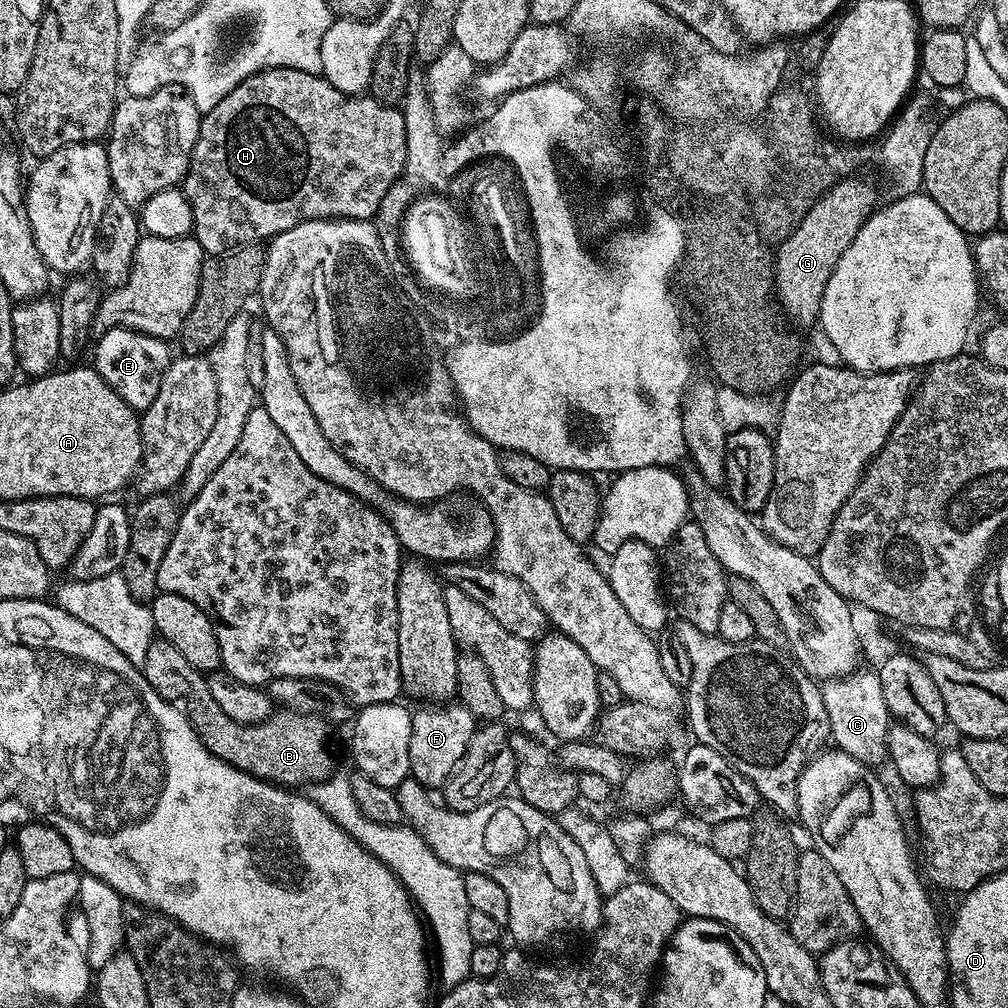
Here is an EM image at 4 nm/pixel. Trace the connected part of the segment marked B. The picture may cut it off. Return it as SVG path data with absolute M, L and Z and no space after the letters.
M153 638L150 642L142 671L152 689L167 704L175 704L188 719L202 746L206 746L212 756L226 761L232 768L278 786L294 786L290 784L324 778L333 771L332 756L328 753L329 725L321 717L295 716L292 712L280 710L262 724L234 722L234 718L226 718L218 702L214 702L214 694L210 694L205 673L194 670L194 666L190 666L190 662L178 654L175 646L159 638Z

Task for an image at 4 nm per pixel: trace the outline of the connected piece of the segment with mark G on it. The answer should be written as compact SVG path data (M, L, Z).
M853 174L840 179L819 199L813 199L800 225L796 229L793 227L775 249L775 291L783 311L800 324L808 324L811 320L813 323L819 317L826 282L830 282L838 258L846 254L846 246L854 242L858 230L878 207L875 186L858 177Z

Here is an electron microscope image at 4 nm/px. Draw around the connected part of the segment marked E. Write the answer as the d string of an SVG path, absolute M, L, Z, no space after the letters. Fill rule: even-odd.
M117 326L111 328L107 334L99 337L96 343L96 361L94 367L99 372L101 378L105 380L127 402L130 407L137 410L145 410L154 398L158 395L159 386L162 383L163 375L170 363L170 355L168 356L169 345L163 340L159 340L156 336L148 336L145 332L136 332L132 328Z

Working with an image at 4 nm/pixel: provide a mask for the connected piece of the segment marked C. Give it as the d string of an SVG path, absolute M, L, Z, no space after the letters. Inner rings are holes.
M853 670L823 685L824 705L828 715L830 740L839 751L850 754L858 762L876 766L888 755L890 717L886 698L882 698L882 682L875 671Z

